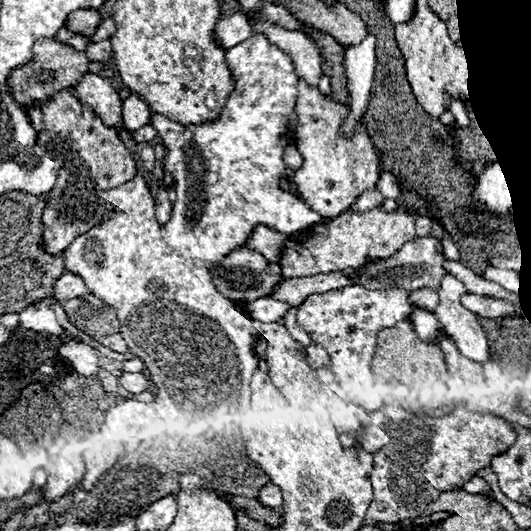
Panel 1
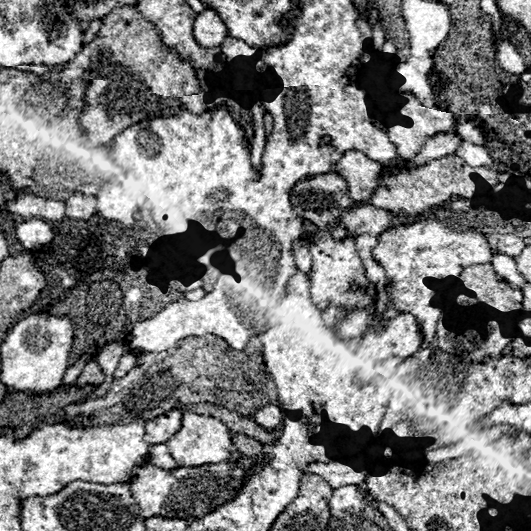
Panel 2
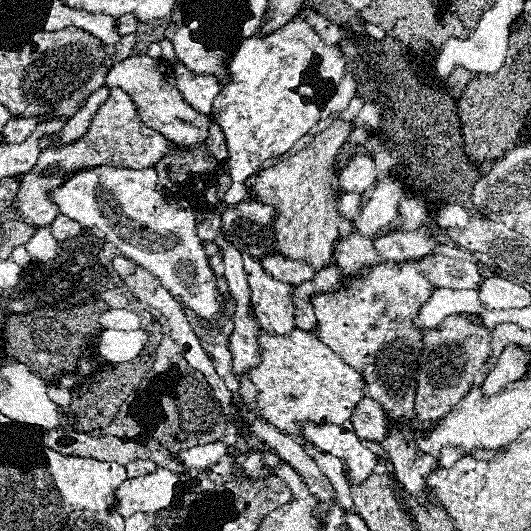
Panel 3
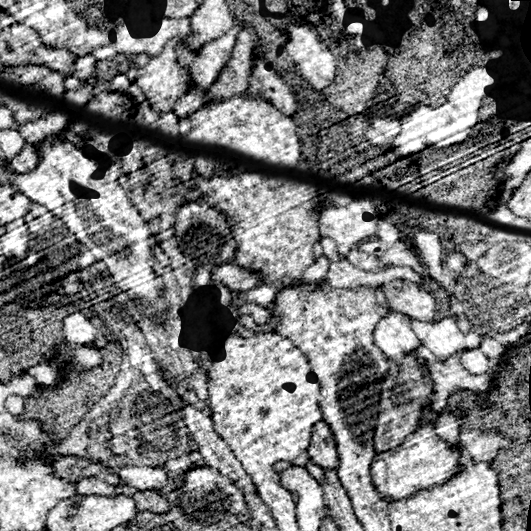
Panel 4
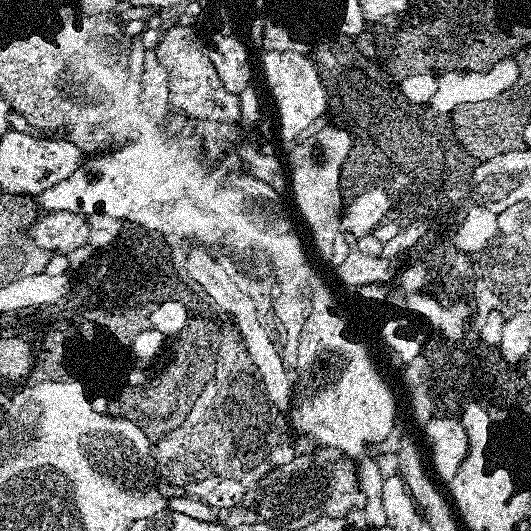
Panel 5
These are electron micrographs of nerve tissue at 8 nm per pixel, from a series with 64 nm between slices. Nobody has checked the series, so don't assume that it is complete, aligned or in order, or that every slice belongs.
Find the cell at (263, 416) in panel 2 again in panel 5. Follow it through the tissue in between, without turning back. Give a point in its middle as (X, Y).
(217, 493)

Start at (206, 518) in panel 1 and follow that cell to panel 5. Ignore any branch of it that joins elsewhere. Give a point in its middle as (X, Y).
(171, 530)

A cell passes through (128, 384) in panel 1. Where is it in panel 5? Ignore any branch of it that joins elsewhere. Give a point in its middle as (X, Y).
(171, 317)

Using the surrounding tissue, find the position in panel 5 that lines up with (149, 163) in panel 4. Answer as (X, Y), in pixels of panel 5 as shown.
(212, 150)

